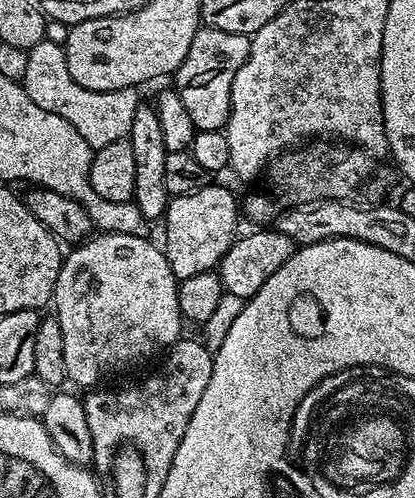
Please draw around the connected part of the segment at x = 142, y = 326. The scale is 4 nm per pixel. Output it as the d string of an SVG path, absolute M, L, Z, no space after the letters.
M96 232L85 241L78 242L74 246L75 249L70 254L64 256L63 266L57 275L57 283L55 284L55 295L53 298L53 316L61 323L61 339L65 339L65 371L67 372L67 381L70 384L80 385L83 391L90 390L92 387L98 386L99 381L106 375L110 369L127 369L130 365L135 365L138 361L143 361L146 357L151 357L155 352L166 350L168 347L180 340L179 333L185 328L183 316L179 313L179 304L177 303L177 295L179 294L179 281L173 275L173 271L167 262L167 255L163 252L158 244L155 245L151 239L147 237L138 237L137 235L125 235L124 233L105 233Z

